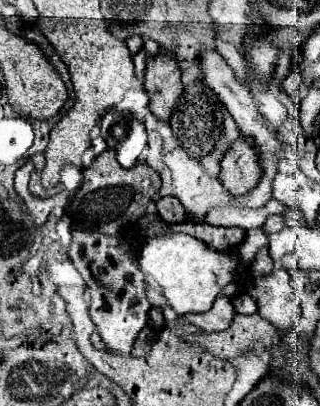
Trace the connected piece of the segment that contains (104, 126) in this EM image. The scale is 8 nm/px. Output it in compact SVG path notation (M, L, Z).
M110 110L102 118L100 136L106 140L108 148L116 152L116 160L122 168L132 168L146 146L144 124L130 112Z

